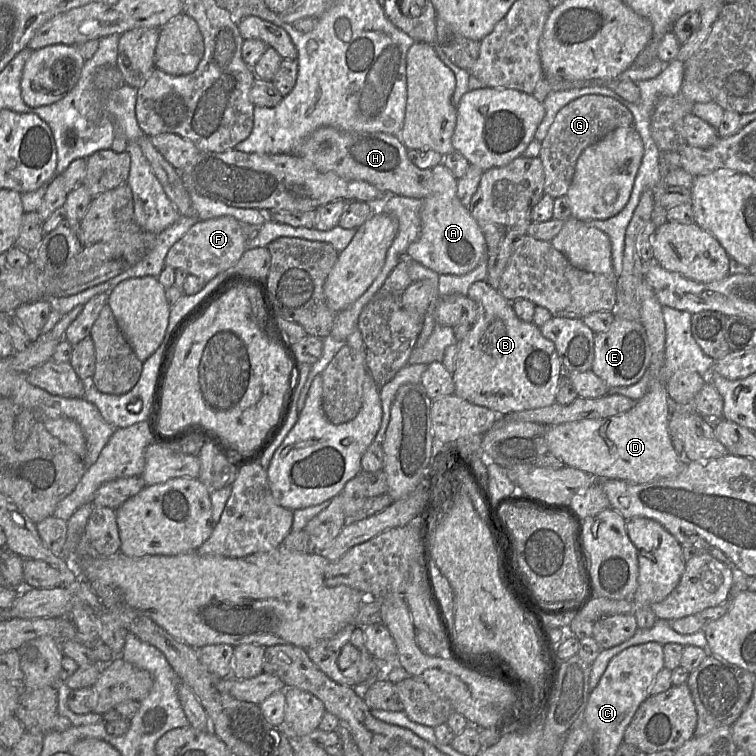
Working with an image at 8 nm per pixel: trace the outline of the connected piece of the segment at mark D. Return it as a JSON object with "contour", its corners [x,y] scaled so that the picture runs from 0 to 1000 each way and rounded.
{"contour":[[[851,369],[847,376],[847,426],[851,430],[861,464],[860,481],[853,492],[860,492],[858,512],[854,520],[841,530],[831,544],[792,554],[771,554],[728,562],[721,571],[726,599],[742,608],[747,616],[770,622],[792,634],[819,634],[840,640],[864,638],[878,632],[892,632],[901,626],[907,611],[892,595],[884,569],[888,530],[878,509],[878,459],[880,429],[876,405],[870,399],[864,382]]]}

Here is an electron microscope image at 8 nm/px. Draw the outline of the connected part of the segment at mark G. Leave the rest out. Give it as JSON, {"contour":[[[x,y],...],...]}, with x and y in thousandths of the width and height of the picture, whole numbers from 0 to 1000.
{"contour":[[[774,126],[746,140],[737,149],[724,179],[716,188],[712,208],[720,224],[720,255],[731,263],[747,259],[758,238],[762,216],[769,202],[813,171],[832,167],[837,167],[836,149],[808,128]]]}

